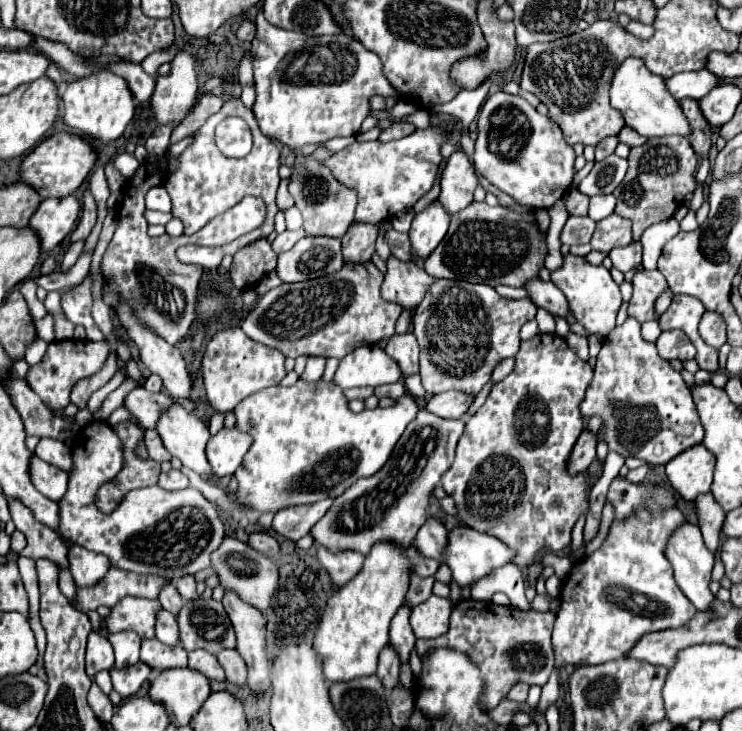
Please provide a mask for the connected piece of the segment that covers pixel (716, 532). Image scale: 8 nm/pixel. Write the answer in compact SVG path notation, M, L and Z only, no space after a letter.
M702 493L696 501L694 501L694 509L700 521L700 531L704 537L704 545L716 553L720 547L720 529L724 523L726 513L720 509L720 505L714 501L712 493Z

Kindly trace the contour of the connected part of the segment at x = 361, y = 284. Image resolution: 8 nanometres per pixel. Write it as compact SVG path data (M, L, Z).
M372 261L370 265L344 265L338 273L330 273L312 281L290 285L284 283L280 287L270 289L256 301L254 309L244 317L242 329L250 339L280 349L286 357L296 359L300 355L318 355L318 357L342 359L360 345L374 345L394 335L394 323L400 317L402 309L400 305L386 303L380 299L380 285L382 285L382 273L374 267Z

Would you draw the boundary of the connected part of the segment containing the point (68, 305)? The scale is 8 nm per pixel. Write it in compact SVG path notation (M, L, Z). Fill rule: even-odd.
M88 273L86 279L76 289L62 295L62 309L64 309L64 315L74 325L82 325L86 329L88 341L102 341L104 337L102 337L100 329L92 321L92 305L94 305L92 283L94 283L92 273Z

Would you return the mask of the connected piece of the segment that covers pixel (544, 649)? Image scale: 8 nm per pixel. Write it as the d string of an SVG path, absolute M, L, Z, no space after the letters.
M462 599L458 601L450 615L450 631L438 639L422 639L416 641L418 657L426 657L430 649L448 647L466 657L480 669L482 673L482 695L480 705L482 709L494 709L510 691L512 685L524 681L528 685L546 685L552 667L554 667L554 653L550 643L550 629L554 625L554 615L548 613L534 613L534 611L520 611L514 607L500 607L486 601Z

